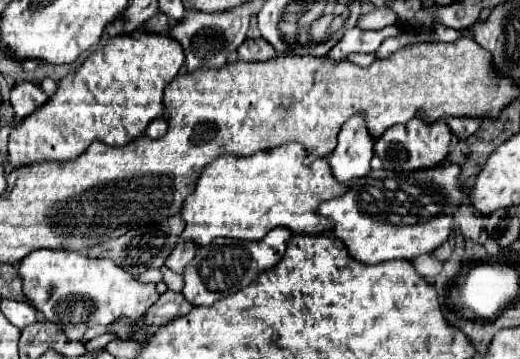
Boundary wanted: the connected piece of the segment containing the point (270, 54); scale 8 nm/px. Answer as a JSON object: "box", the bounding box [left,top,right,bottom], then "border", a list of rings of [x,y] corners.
{"box":[238,37,278,61],"border":[[[258,37],[258,39],[246,39],[238,47],[238,57],[242,61],[270,61],[276,59],[278,53],[276,49],[272,49],[272,45],[268,45],[268,41]]]}

